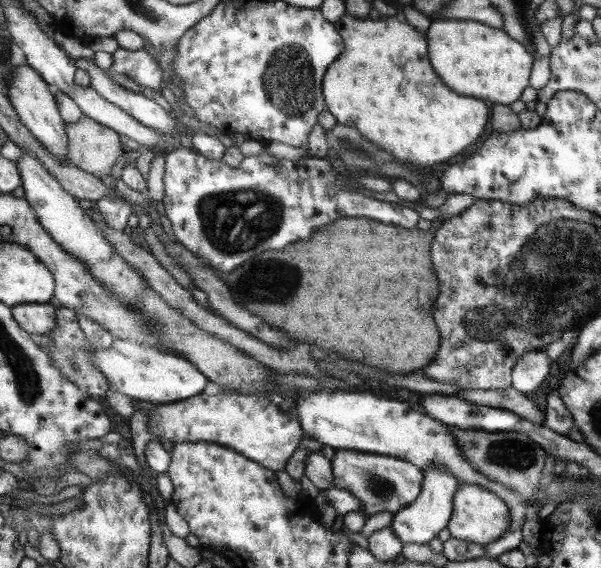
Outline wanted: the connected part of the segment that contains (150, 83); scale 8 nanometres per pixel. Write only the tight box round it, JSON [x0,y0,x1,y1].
[112,48,165,91]

